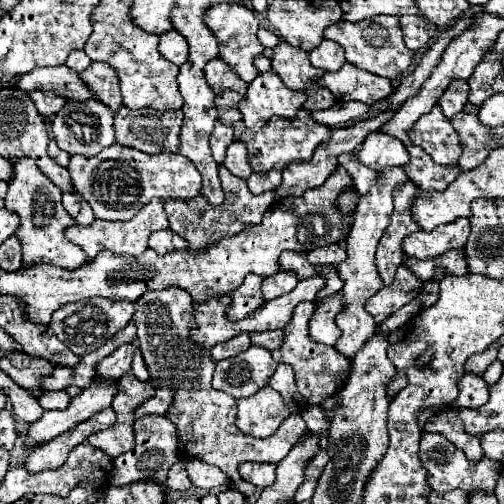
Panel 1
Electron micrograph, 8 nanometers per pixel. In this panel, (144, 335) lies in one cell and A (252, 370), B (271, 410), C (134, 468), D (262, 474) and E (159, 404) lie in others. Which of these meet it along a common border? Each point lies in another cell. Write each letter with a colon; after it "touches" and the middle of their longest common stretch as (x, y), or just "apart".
A: touches (219, 389)
B: touches (250, 434)
C: touches (176, 446)
D: touches (251, 461)
E: touches (172, 396)

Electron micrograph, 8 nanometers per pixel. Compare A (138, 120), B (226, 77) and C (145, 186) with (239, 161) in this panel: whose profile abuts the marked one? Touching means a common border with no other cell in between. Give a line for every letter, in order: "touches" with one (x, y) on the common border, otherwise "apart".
A: apart
B: apart
C: apart

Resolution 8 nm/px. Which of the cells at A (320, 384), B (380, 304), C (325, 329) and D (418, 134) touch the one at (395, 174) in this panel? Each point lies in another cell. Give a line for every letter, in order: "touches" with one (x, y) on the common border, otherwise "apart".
A: touches (342, 354)
B: touches (366, 302)
C: touches (336, 316)
D: apart

